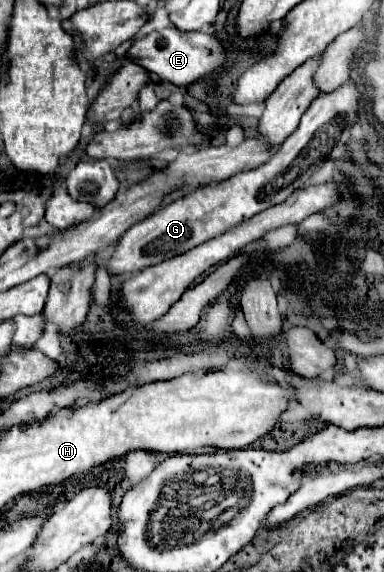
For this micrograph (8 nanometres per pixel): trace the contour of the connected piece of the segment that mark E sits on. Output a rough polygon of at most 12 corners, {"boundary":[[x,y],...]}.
{"boundary":[[151,31],[127,59],[173,85],[223,69],[215,33]]}

